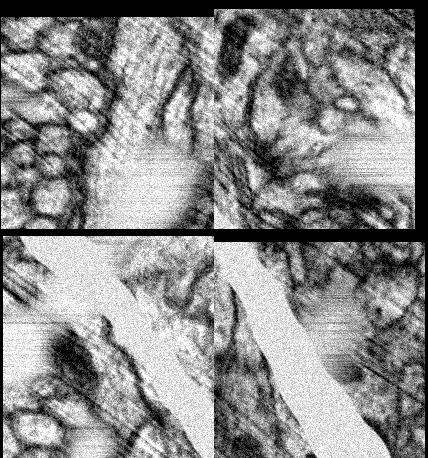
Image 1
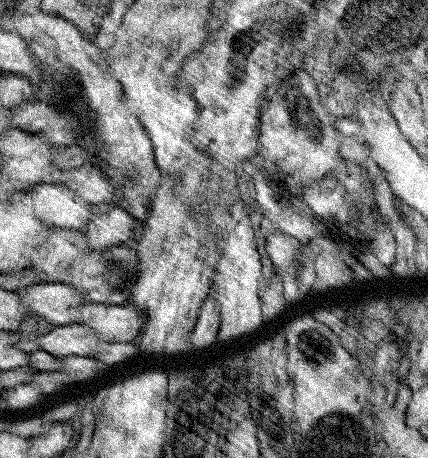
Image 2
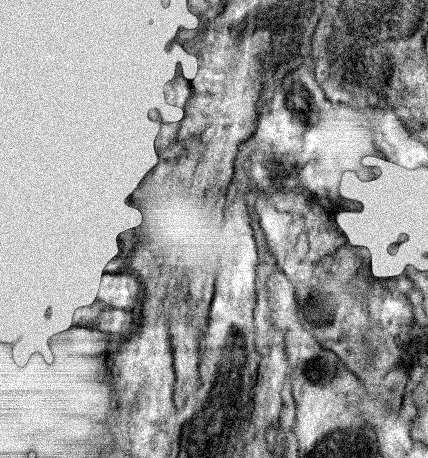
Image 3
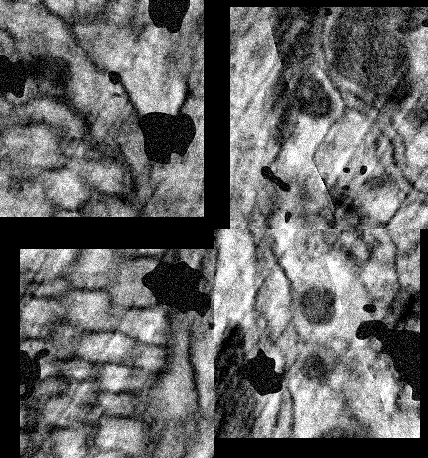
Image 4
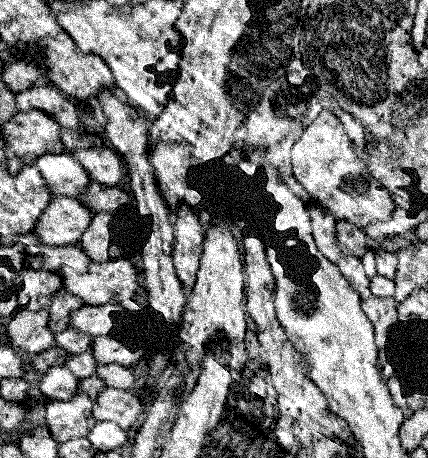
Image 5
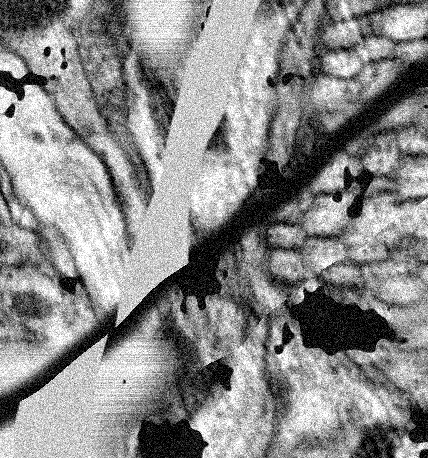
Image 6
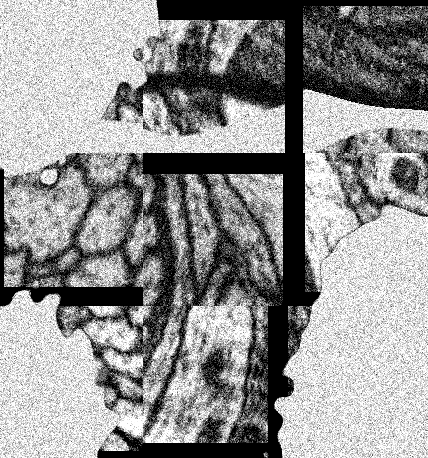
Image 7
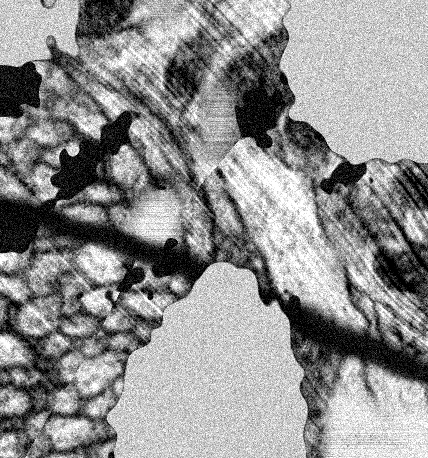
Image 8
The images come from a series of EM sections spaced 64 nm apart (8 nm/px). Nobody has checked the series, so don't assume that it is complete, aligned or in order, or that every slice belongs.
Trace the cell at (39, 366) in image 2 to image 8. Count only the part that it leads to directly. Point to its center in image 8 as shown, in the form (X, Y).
(82, 325)

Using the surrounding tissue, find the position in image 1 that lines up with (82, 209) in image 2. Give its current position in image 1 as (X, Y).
(67, 432)

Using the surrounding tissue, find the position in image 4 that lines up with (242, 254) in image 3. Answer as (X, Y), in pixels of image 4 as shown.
(240, 250)

